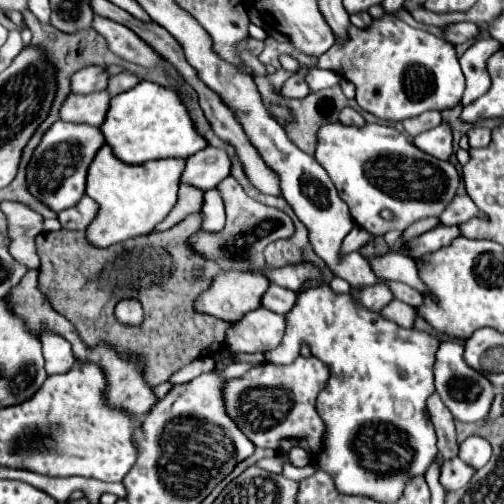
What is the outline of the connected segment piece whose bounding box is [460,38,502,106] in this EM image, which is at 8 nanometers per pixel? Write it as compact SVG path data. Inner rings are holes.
M478 38L474 44L460 56L460 67L466 76L466 92L462 98L462 106L472 104L478 100L482 94L488 92L491 86L491 80L488 78L488 72L484 68L488 56L500 48L502 44L496 42L494 38Z

